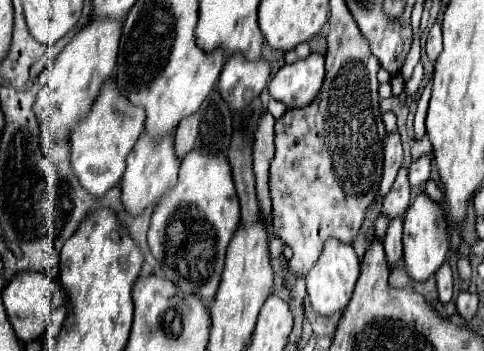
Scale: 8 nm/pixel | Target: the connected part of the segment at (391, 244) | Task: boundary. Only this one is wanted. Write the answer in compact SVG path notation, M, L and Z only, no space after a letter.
M402 216L390 218L388 230L384 236L384 248L386 248L386 258L390 268L398 258L402 258Z

